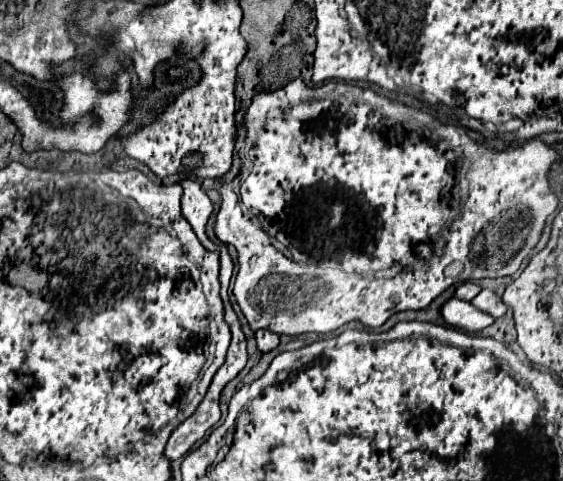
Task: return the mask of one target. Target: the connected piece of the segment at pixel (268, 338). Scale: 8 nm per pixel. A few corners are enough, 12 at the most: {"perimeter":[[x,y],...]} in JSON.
{"perimeter":[[258,330],[256,342],[260,352],[270,352],[280,338],[270,330]]}

